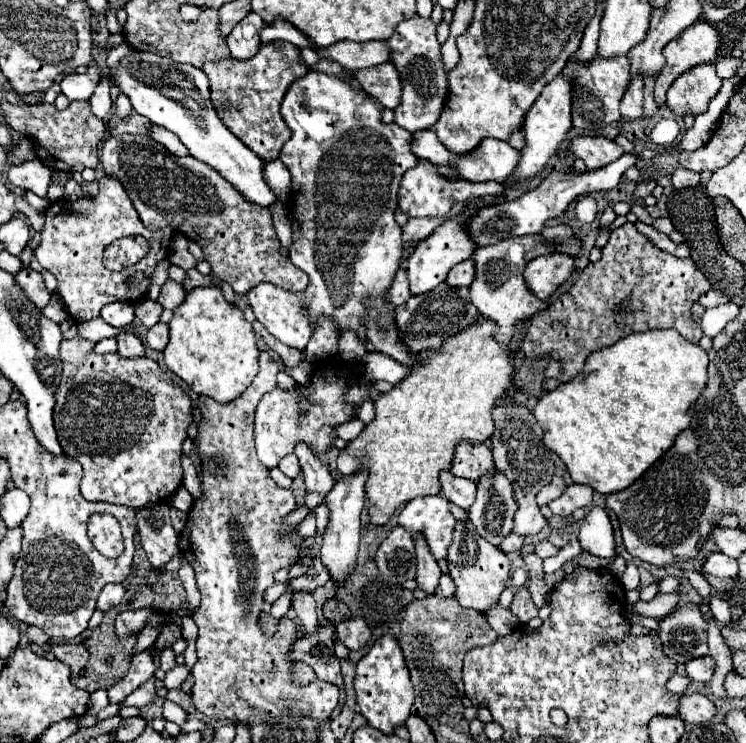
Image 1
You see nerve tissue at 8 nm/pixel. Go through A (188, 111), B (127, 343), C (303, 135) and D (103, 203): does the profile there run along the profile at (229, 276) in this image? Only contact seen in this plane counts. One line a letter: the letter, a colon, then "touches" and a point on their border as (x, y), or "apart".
A: touches (227, 182)
B: apart
C: touches (281, 287)
D: touches (132, 203)

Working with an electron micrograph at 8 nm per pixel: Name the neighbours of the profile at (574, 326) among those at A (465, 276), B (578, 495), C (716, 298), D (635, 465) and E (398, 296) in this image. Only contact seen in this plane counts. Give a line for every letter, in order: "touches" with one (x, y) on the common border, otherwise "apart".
A: apart
B: apart
C: touches (704, 293)
D: touches (629, 335)
E: apart

